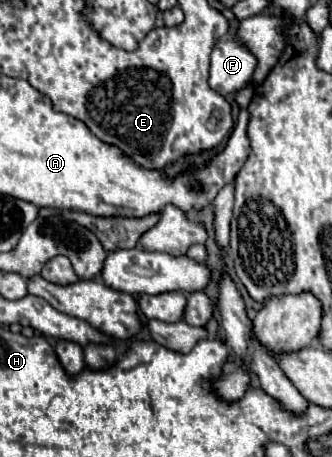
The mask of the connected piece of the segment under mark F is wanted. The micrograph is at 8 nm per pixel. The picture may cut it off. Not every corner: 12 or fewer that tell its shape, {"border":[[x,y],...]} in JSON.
{"border":[[217,39],[209,85],[221,95],[247,87],[257,57],[237,39]]}

